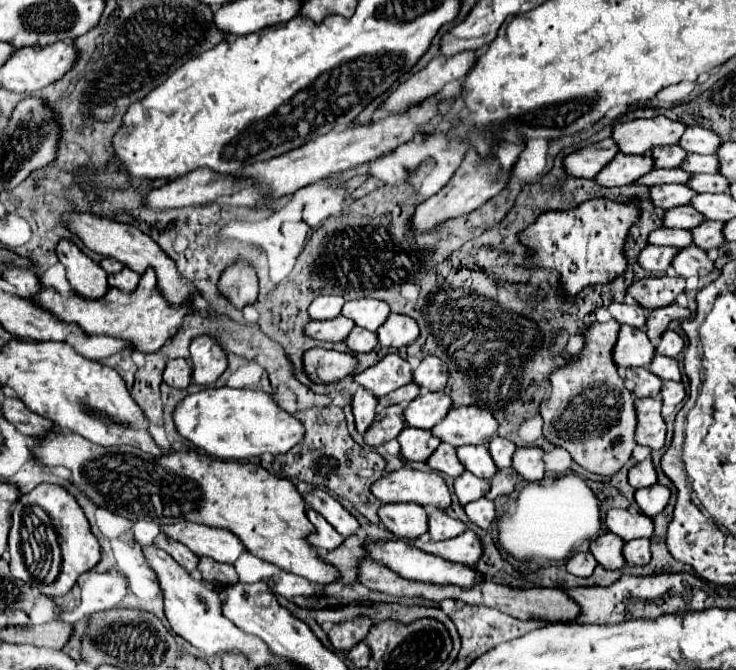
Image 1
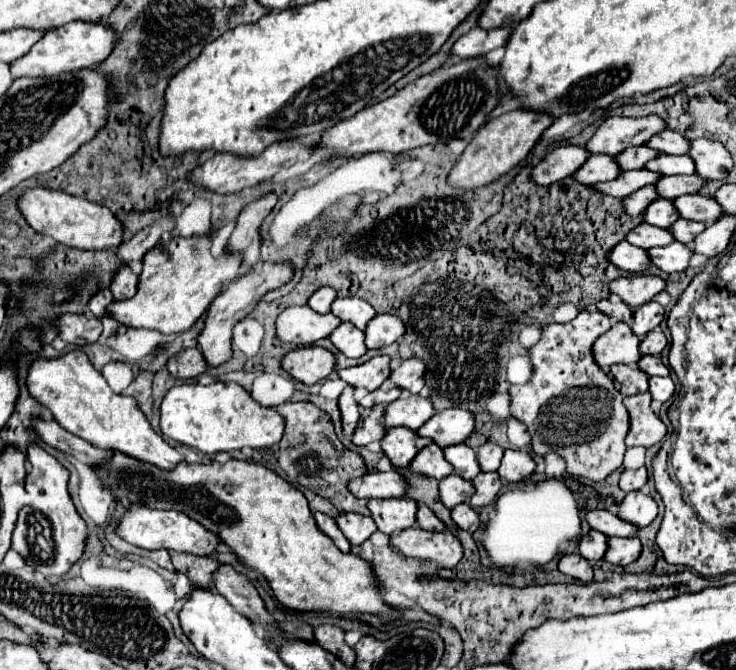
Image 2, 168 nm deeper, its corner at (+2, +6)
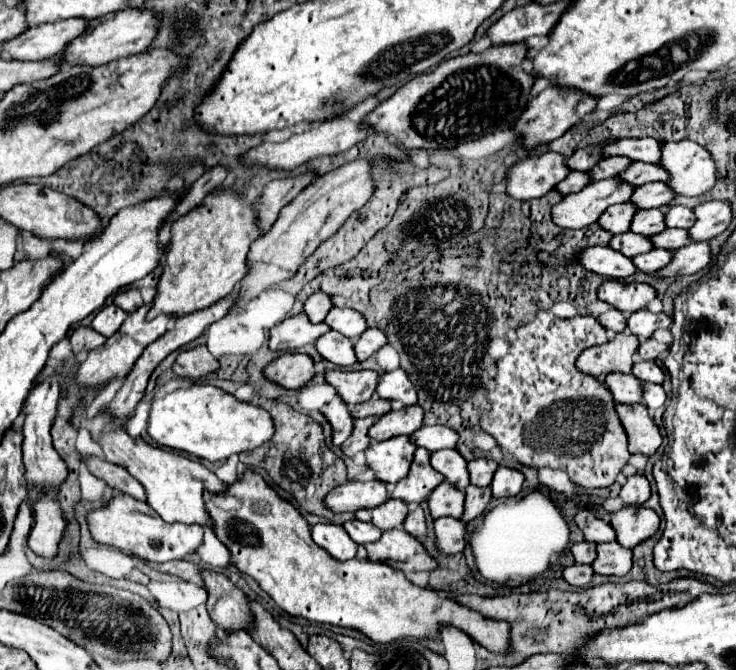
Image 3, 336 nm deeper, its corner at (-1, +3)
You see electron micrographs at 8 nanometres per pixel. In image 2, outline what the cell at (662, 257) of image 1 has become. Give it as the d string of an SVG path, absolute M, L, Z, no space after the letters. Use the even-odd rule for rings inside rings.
M620 241L620 245L616 245L616 249L612 249L610 261L618 269L624 269L628 273L642 273L650 267L648 251L644 251L642 247L636 247L636 245L628 245L628 241Z

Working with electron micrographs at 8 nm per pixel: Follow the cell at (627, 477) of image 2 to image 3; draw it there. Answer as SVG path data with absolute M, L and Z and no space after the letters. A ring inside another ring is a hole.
M629 476L627 484L621 488L619 498L625 502L625 506L643 506L649 500L649 482L645 476Z

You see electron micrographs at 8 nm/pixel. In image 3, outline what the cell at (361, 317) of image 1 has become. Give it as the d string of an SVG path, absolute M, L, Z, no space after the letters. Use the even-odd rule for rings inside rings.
M333 306L329 310L325 324L349 340L357 340L361 336L361 332L365 332L365 328L367 328L365 318L359 312L351 310L351 308L337 308L337 306Z

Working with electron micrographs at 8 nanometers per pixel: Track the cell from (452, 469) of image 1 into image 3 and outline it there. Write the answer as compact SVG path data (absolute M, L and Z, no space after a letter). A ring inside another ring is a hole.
M417 448L409 474L395 484L393 498L403 500L405 504L421 504L429 492L439 486L439 482L443 482L443 476L431 468L429 452Z

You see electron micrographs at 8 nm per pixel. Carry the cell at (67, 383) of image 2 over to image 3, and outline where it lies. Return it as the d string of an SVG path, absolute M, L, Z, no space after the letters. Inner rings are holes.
M79 408L73 416L73 424L75 426L85 426L89 428L93 440L101 446L105 458L113 464L119 464L123 468L127 468L127 472L131 476L135 476L145 492L147 492L147 502L153 506L153 510L167 522L185 522L185 524L199 524L199 526L209 526L213 528L213 520L205 510L203 504L203 492L211 492L211 494L223 494L227 492L227 484L221 482L213 472L209 472L203 464L193 462L189 458L183 458L175 452L167 452L159 446L151 446L143 440L133 442L131 436L119 428L119 424L111 422L111 418L105 414L105 410L101 410L93 420L87 420L85 410ZM113 424L113 432L103 432L105 428L109 428Z

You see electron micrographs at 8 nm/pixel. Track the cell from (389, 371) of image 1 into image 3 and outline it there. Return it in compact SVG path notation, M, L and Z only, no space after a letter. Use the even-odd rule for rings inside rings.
M329 370L325 372L325 382L335 388L335 392L343 398L345 404L359 404L371 398L377 388L379 374L373 370Z

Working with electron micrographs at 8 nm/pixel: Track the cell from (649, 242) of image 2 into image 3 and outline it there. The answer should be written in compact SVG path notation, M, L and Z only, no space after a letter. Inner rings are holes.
M623 232L623 234L611 238L609 248L621 252L627 258L633 258L637 254L649 252L651 250L651 242L645 236L635 236L633 232Z

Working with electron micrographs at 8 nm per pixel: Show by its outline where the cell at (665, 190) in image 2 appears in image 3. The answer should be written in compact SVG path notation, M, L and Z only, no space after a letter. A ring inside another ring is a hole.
M651 182L651 184L643 184L639 188L635 188L635 192L631 194L631 204L637 210L647 210L647 208L661 208L665 204L669 204L669 200L675 194L671 192L671 188L665 186L665 182Z

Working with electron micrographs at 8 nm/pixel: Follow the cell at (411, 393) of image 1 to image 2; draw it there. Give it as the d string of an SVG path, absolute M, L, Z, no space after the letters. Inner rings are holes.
M384 387L384 389L376 389L372 393L368 393L364 399L360 399L362 407L372 407L376 403L384 403L388 405L390 401L396 401L402 395L400 387Z

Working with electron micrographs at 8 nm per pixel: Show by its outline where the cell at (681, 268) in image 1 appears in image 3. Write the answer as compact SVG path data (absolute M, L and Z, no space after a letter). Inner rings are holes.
M653 248L653 250L645 252L645 254L639 254L639 256L631 258L631 262L635 264L635 268L639 272L647 272L647 274L657 272L659 268L665 268L669 264L669 260L671 260L671 252L659 250L659 248Z

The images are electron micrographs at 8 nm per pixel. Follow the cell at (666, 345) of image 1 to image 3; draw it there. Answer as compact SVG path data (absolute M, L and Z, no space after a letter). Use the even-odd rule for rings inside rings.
M649 338L649 340L641 342L641 346L637 350L637 358L641 358L641 360L657 360L665 350L667 350L665 344L659 344L655 338Z

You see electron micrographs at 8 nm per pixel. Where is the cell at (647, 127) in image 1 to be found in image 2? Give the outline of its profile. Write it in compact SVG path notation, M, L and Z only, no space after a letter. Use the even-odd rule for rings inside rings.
M656 115L646 117L608 117L594 137L586 143L590 153L606 153L606 155L620 155L624 149L632 145L648 143L656 133L664 131L666 123Z

